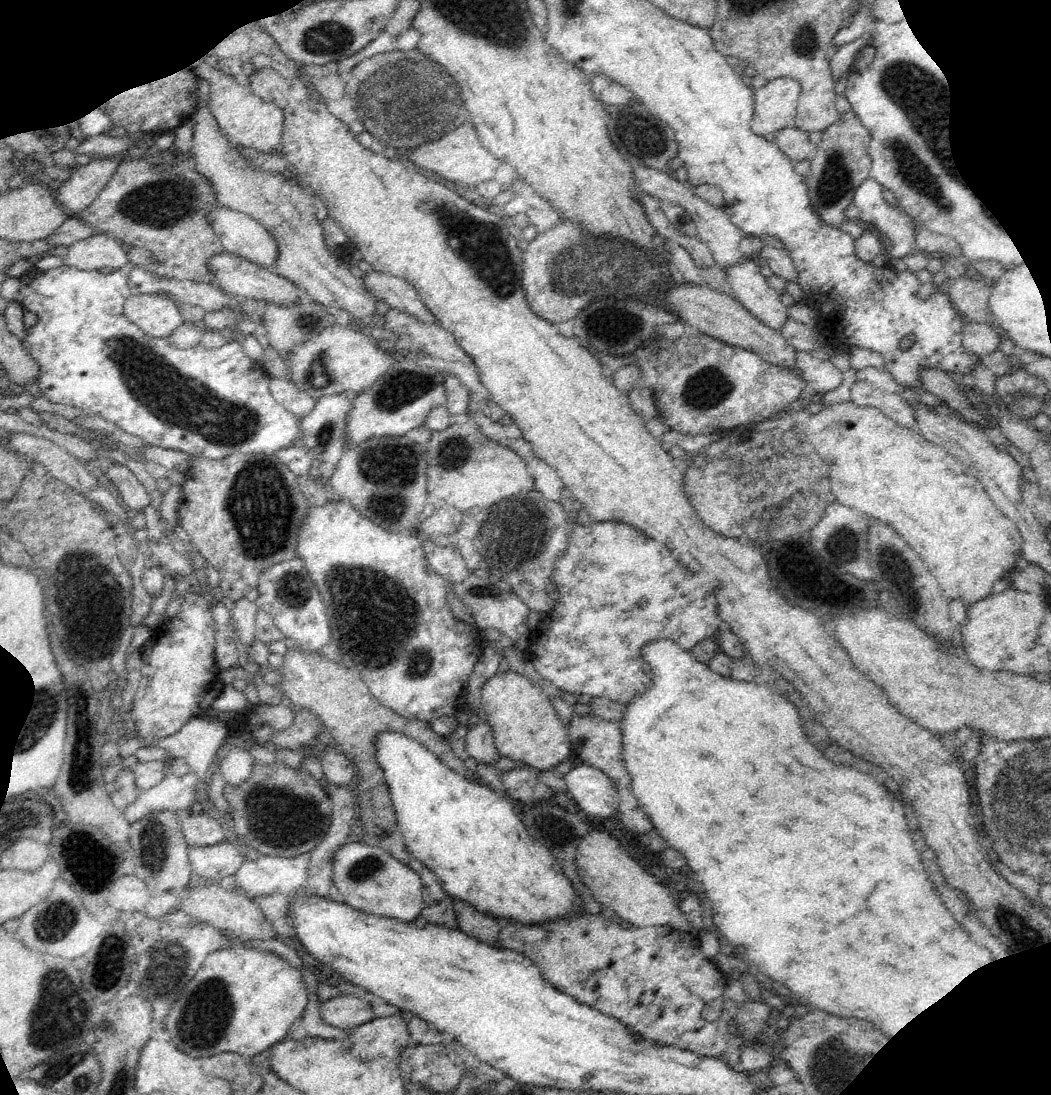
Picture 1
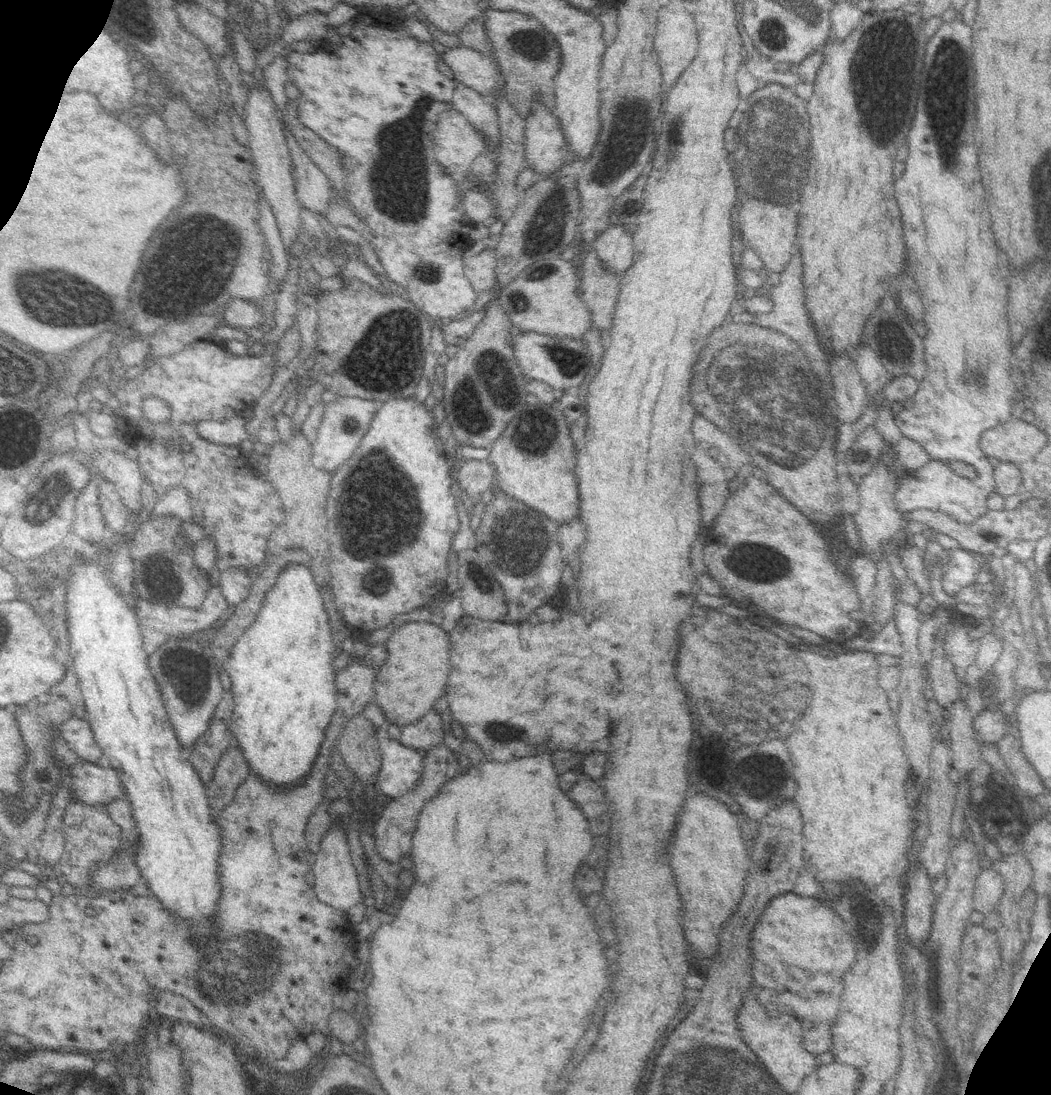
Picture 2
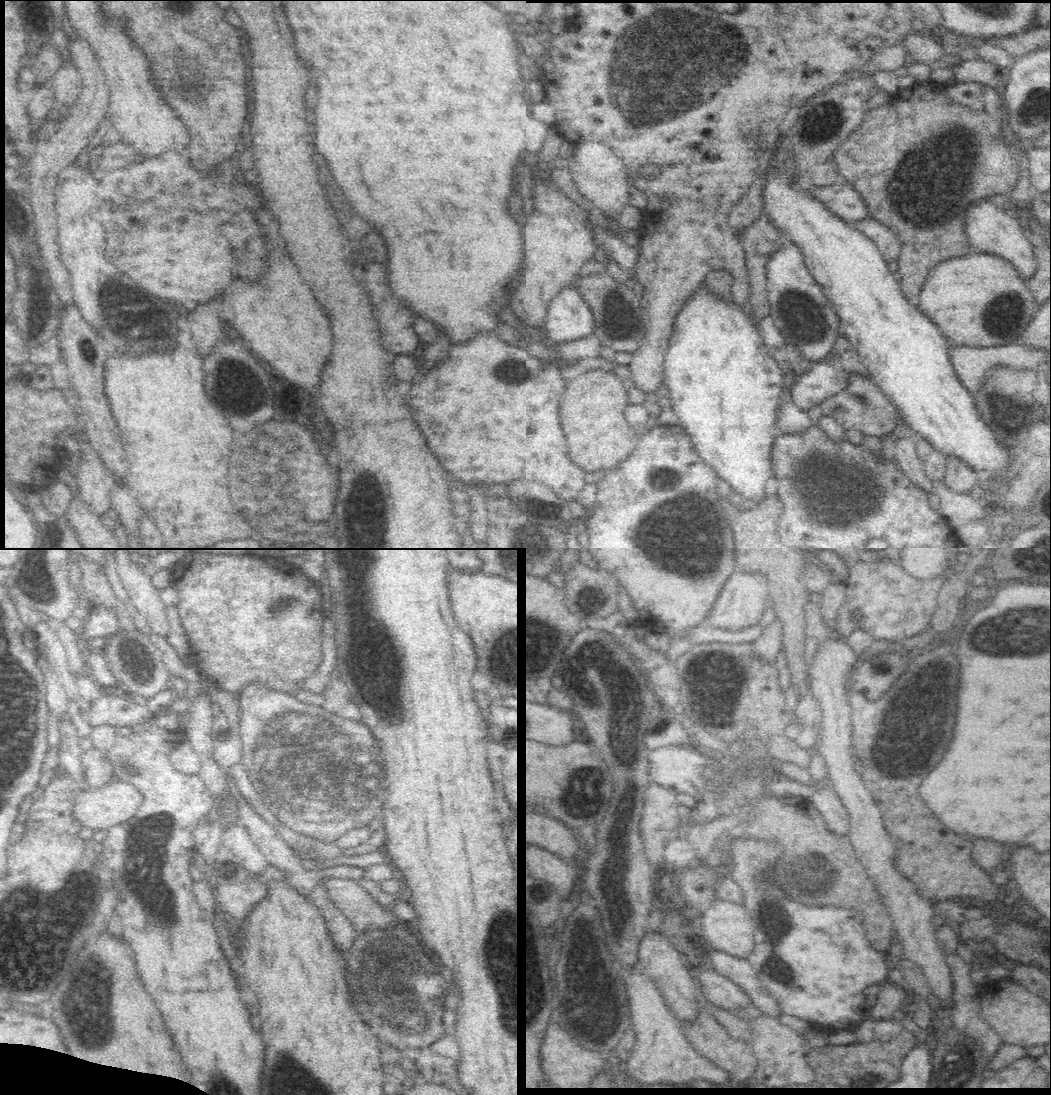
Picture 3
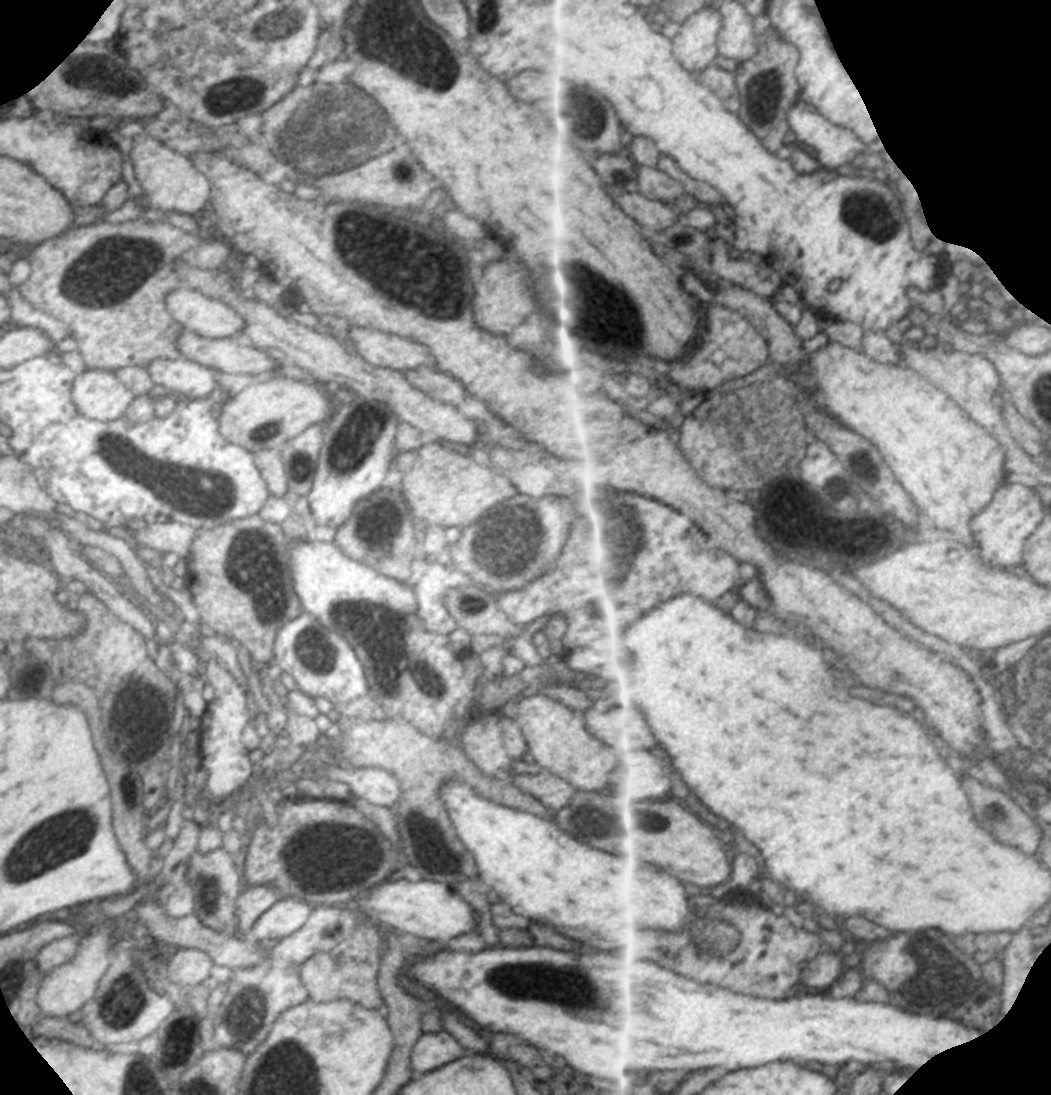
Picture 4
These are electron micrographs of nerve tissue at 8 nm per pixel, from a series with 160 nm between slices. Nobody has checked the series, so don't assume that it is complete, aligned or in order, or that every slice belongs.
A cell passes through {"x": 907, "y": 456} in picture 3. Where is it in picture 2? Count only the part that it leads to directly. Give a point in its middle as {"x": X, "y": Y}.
{"x": 126, "y": 474}

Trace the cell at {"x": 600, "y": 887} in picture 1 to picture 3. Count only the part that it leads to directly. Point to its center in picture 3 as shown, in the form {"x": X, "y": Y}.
{"x": 598, "y": 173}

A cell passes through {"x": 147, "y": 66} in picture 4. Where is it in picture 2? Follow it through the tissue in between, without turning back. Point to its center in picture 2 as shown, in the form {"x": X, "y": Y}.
{"x": 788, "y": 0}

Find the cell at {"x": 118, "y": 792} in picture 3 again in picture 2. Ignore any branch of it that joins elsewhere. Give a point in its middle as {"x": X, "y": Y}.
{"x": 1015, "y": 443}

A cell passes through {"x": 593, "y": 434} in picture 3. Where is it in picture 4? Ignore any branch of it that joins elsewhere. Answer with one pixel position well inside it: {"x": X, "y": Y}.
{"x": 559, "y": 740}

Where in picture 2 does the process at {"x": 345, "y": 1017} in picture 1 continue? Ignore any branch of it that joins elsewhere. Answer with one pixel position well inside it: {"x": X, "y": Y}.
{"x": 78, "y": 732}

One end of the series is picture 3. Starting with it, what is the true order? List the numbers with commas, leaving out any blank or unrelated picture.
3, 2, 1, 4

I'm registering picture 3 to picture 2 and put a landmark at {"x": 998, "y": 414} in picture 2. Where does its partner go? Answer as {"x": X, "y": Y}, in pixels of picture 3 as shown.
{"x": 114, "y": 832}

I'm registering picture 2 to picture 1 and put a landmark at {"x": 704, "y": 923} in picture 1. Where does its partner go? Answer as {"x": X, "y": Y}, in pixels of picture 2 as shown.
{"x": 362, "y": 935}

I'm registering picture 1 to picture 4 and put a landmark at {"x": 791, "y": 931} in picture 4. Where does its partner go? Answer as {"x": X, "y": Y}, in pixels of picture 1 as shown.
{"x": 717, "y": 985}

